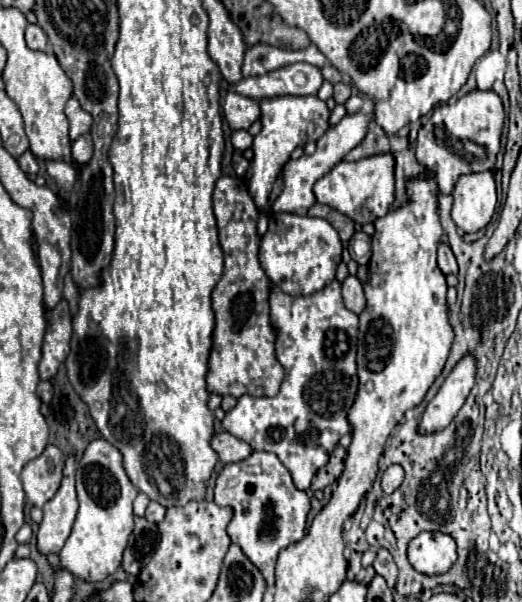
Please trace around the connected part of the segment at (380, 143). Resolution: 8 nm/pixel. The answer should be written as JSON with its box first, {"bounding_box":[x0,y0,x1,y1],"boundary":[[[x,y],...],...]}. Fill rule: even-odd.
{"bounding_box":[344,120,390,162],"boundary":[[[372,120],[366,138],[362,140],[360,146],[356,146],[352,152],[348,152],[344,156],[346,162],[354,162],[360,158],[368,158],[368,156],[376,156],[376,154],[388,154],[390,152],[390,136],[384,134],[384,130]]]}

